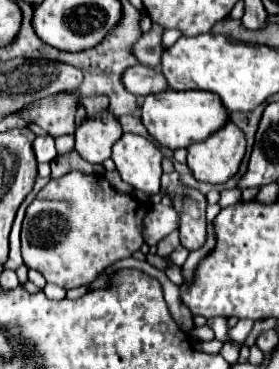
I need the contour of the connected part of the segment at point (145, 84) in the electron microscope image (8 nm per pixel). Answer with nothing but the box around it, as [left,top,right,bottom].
[122,65,168,97]

